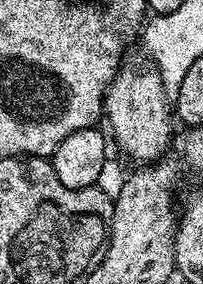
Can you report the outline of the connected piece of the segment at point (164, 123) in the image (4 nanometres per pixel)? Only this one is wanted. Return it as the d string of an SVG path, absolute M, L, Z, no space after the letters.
M124 63L120 67L107 93L103 95L103 116L111 127L109 136L114 147L116 144L125 155L139 160L135 162L154 162L160 159L172 143L173 108L168 93L163 91L159 72L150 63Z

